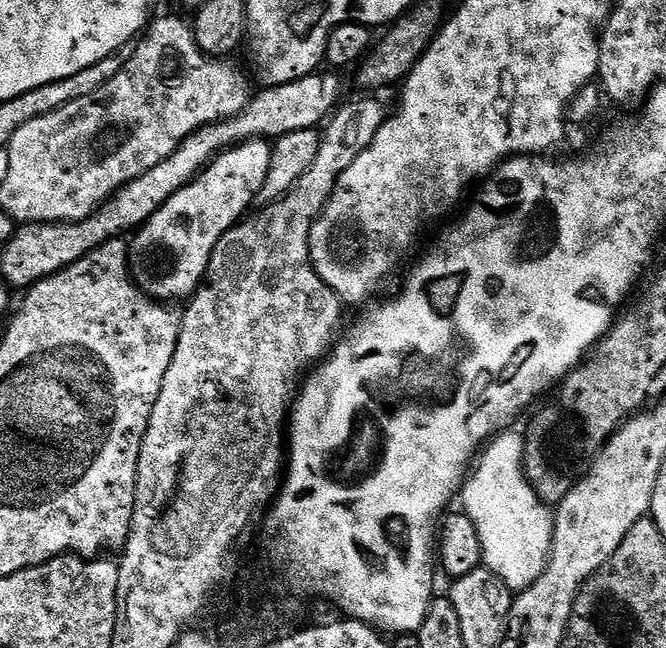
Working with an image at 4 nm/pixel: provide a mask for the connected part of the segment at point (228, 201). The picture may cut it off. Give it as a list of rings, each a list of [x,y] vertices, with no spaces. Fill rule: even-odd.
[[[253,139],[220,152],[191,183],[179,189],[157,209],[160,216],[153,213],[156,220],[149,217],[142,225],[148,232],[158,232],[158,236],[184,238],[184,244],[180,246],[180,266],[176,266],[178,270],[174,270],[174,278],[168,280],[164,288],[160,284],[160,302],[180,302],[180,294],[191,297],[197,289],[194,282],[202,282],[208,275],[214,250],[223,236],[241,223],[268,180],[272,168],[271,146],[267,139]]]

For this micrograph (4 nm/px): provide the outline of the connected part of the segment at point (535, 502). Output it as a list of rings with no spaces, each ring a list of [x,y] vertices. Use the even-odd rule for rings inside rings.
[[[512,430],[501,431],[483,449],[480,469],[469,480],[467,477],[463,485],[462,508],[480,539],[483,567],[490,569],[509,588],[521,590],[531,587],[548,565],[552,553],[553,513],[539,500],[524,476],[525,437],[519,431],[508,431]]]

